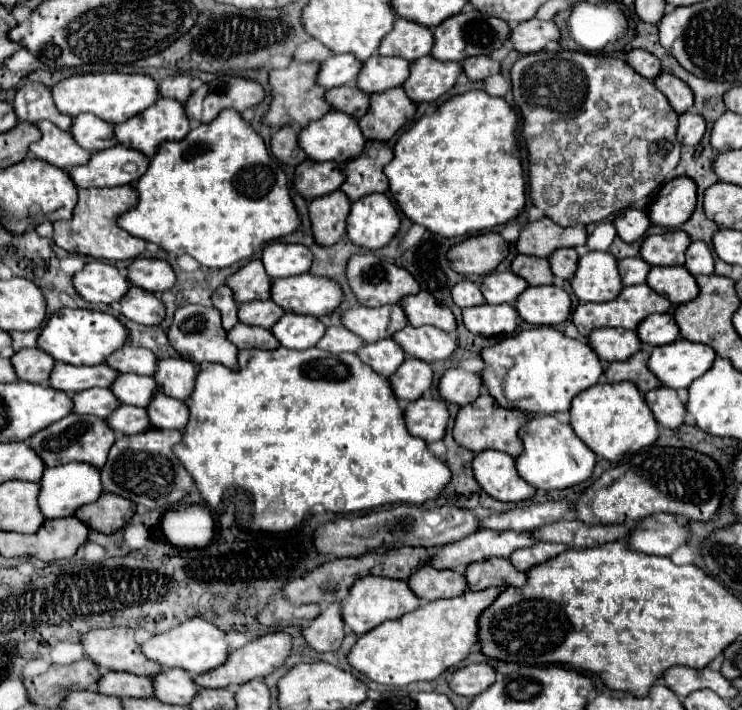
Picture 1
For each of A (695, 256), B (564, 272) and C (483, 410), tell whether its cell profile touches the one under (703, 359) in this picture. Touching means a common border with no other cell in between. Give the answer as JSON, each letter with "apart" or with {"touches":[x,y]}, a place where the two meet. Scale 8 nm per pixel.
{"A":"apart","B":"apart","C":"apart"}

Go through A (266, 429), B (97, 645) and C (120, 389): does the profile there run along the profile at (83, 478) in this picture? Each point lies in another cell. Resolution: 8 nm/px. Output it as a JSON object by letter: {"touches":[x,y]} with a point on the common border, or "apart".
{"A":"apart","B":"apart","C":"apart"}

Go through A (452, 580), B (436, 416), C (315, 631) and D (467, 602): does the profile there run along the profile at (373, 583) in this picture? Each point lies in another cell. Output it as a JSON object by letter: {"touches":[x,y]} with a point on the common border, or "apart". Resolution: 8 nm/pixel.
{"A":{"touches":[414,592]},"B":"apart","C":{"touches":[341,617]},"D":{"touches":[391,619]}}

